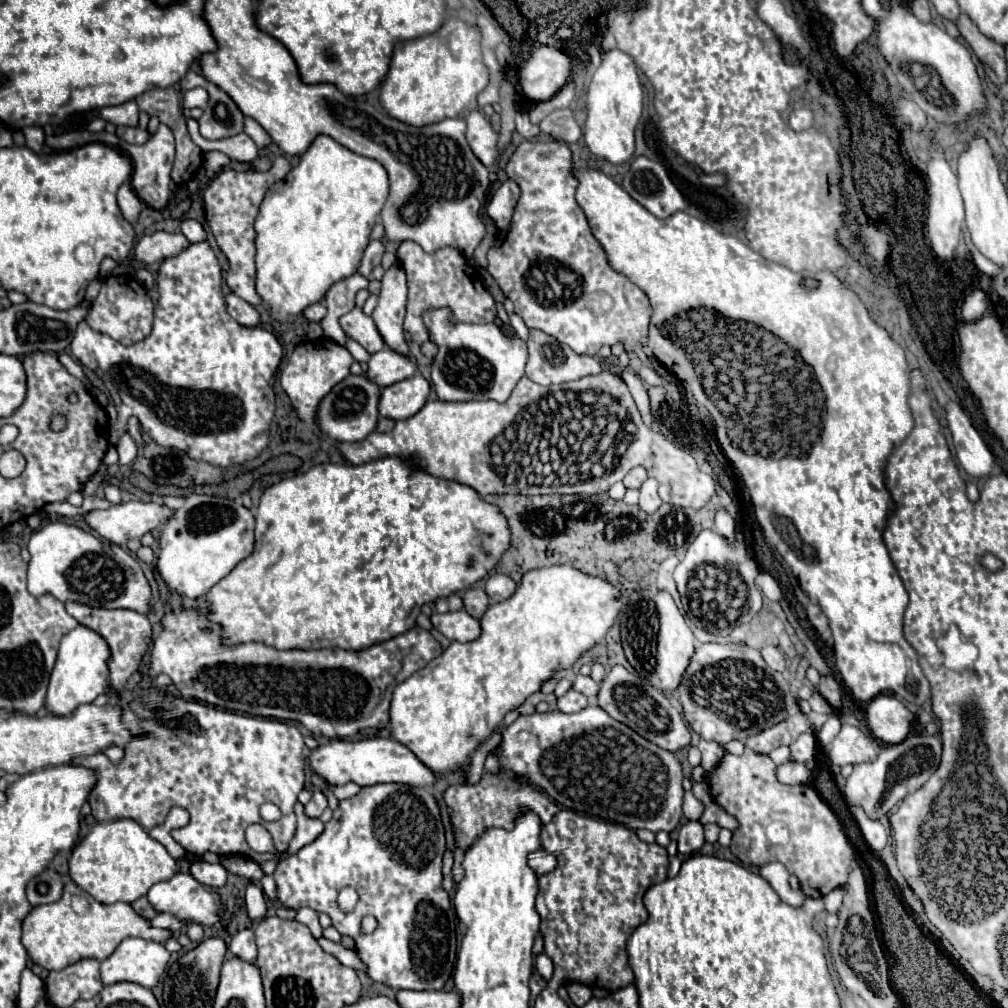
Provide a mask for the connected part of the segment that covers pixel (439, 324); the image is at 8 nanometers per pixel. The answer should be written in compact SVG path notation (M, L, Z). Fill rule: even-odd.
M429 308L423 312L423 322L429 330L429 340L437 344L439 352L433 358L431 366L431 382L441 400L447 402L465 402L465 400L497 400L505 402L519 382L519 378L525 374L525 362L527 362L527 344L521 340L515 332L503 330L499 324L467 324L459 322L451 316L449 308Z

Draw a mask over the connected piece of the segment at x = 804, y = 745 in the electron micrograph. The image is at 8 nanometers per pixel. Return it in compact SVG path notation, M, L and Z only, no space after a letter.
M801 734L791 744L791 756L797 762L811 762L815 758L815 750L817 750L817 738L813 734Z

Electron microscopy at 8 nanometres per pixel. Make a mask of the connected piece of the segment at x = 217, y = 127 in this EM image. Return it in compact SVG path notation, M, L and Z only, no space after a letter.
M203 78L199 80L199 84L209 92L209 104L203 110L203 116L199 120L201 136L207 140L221 140L243 132L245 116L237 108L237 104L231 100L231 96Z

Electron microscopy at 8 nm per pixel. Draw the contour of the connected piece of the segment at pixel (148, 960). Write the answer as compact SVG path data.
M125 938L117 950L101 962L103 984L135 982L145 988L157 986L166 972L169 950L161 942L143 938Z

